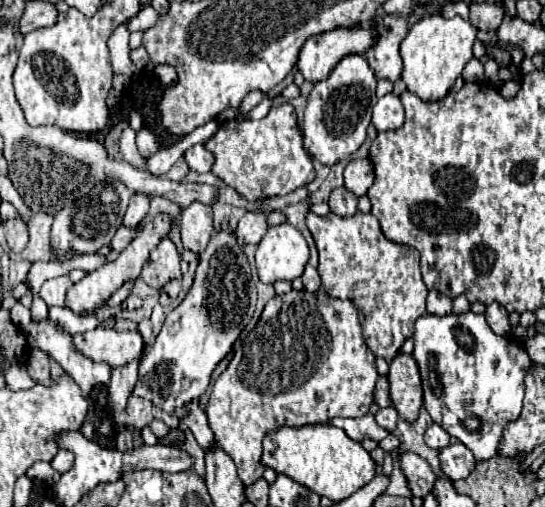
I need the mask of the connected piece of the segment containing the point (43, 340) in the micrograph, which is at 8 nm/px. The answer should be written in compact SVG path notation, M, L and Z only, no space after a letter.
M48 320L30 322L24 328L24 332L28 334L28 346L48 352L72 376L72 380L78 382L78 386L86 398L96 384L110 382L112 368L108 364L92 362L90 358L76 352L74 344L72 344L72 336L64 334L60 328L56 328Z

